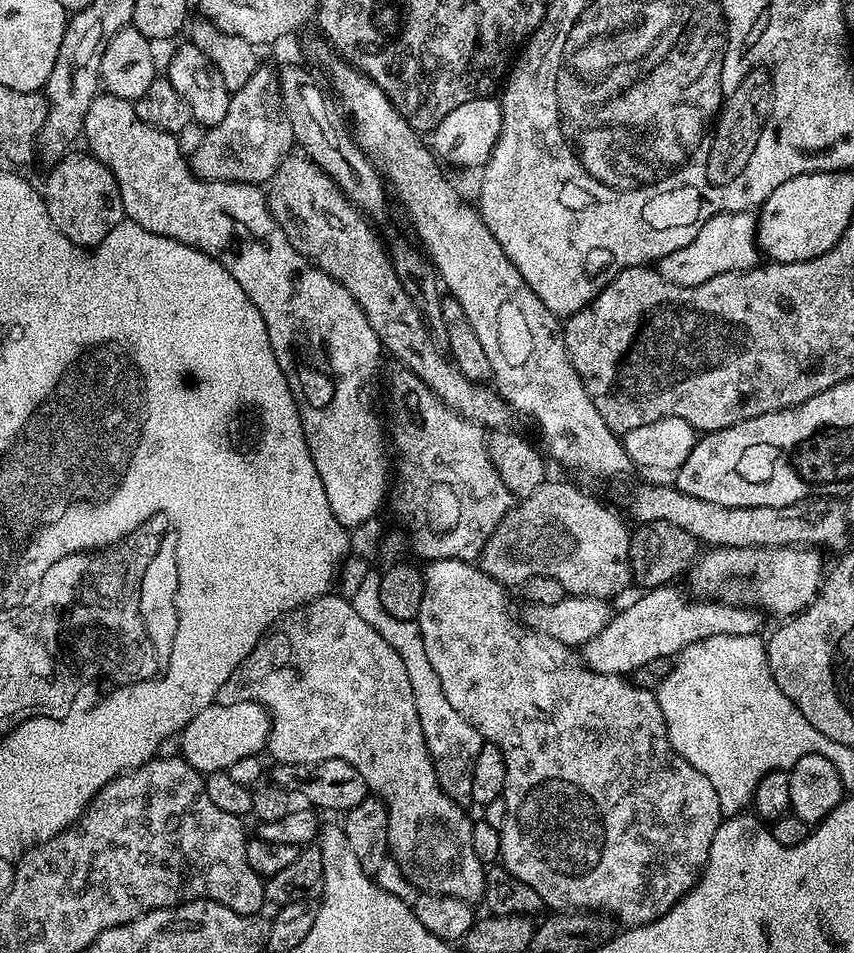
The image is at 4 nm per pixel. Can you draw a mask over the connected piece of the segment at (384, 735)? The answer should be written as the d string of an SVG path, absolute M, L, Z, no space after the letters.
M325 594L310 603L304 604L301 608L294 608L287 613L265 635L264 639L256 645L251 654L242 661L222 682L222 690L218 690L216 703L233 704L234 702L254 702L260 704L268 710L272 718L270 734L268 735L267 755L273 756L276 764L317 764L323 760L345 760L362 774L362 778L368 783L368 790L371 795L379 798L388 807L388 851L391 859L396 861L396 865L402 870L402 874L421 893L433 896L449 896L450 898L462 898L469 902L480 902L484 899L484 873L486 865L474 854L474 842L470 839L473 817L468 817L463 812L461 805L457 801L451 800L440 788L440 783L436 777L436 771L432 765L432 756L426 746L426 738L422 734L422 722L418 722L418 709L414 707L414 690L410 690L410 678L406 675L406 670L402 666L402 658L394 654L394 646L374 630L362 618L358 618L358 610L354 610L351 599L340 594Z

